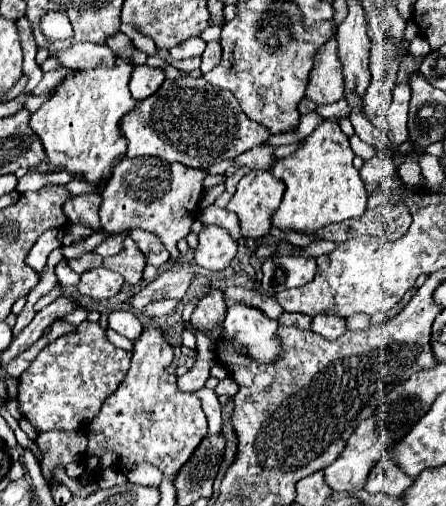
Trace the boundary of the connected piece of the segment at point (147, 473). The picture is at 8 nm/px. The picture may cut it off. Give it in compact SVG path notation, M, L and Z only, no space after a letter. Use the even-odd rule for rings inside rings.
M136 465L134 469L126 469L126 477L130 483L136 483L136 485L144 485L144 487L158 487L160 481L162 481L162 473L152 467L152 465Z

